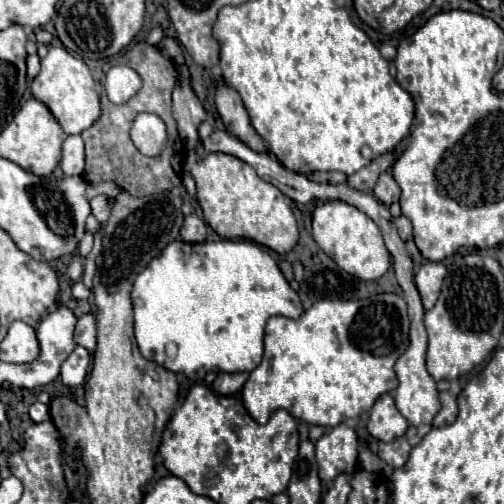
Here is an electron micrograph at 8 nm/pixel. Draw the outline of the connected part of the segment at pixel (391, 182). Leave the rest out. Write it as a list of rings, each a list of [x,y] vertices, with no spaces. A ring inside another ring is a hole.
[[[381,173],[381,179],[379,179],[377,187],[373,189],[373,193],[375,193],[375,197],[377,197],[379,201],[383,201],[387,207],[389,207],[391,203],[397,203],[399,197],[401,197],[401,189],[399,189],[399,185],[395,183],[395,179],[393,179],[391,173]]]

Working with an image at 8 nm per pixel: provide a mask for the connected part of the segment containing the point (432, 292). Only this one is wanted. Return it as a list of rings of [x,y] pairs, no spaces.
[[[425,263],[417,275],[415,275],[415,285],[421,293],[423,299],[423,307],[431,309],[439,297],[441,291],[441,283],[445,279],[445,267],[441,263]]]

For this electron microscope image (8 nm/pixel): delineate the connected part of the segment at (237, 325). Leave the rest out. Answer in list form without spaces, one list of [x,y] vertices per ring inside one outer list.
[[[219,240],[205,243],[191,243],[191,253],[187,251],[189,245],[183,241],[173,241],[169,243],[155,259],[151,259],[151,263],[137,275],[133,289],[131,289],[131,301],[133,301],[133,315],[135,315],[135,341],[139,345],[139,351],[145,359],[155,361],[157,365],[173,371],[173,373],[183,373],[191,383],[203,383],[207,373],[243,373],[243,371],[253,371],[263,357],[263,331],[265,331],[265,323],[269,317],[273,315],[289,315],[289,317],[299,317],[303,313],[299,295],[289,287],[289,283],[285,281],[283,273],[279,271],[277,263],[273,261],[273,257],[261,249],[261,245],[249,240]]]

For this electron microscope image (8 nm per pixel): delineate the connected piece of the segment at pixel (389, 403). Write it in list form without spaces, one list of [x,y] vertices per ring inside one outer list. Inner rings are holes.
[[[381,395],[375,401],[375,405],[371,407],[369,421],[367,421],[367,431],[379,441],[393,441],[393,439],[405,435],[407,427],[409,427],[409,423],[397,411],[393,397],[391,395]]]

